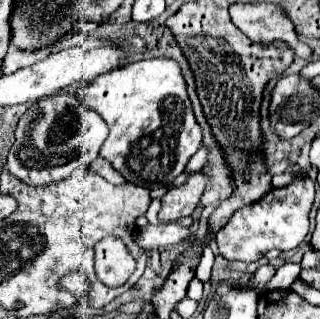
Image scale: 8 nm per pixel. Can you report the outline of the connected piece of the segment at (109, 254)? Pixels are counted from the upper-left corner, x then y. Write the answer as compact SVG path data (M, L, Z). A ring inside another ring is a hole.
M109 236L103 238L97 248L95 248L95 270L97 270L97 278L101 282L105 282L107 286L121 286L127 282L127 278L133 274L135 270L135 260L131 256L131 252L127 250L127 246Z

